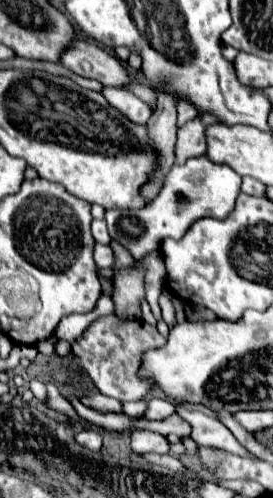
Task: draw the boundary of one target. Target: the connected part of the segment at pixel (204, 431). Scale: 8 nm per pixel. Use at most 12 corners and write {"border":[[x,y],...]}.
{"border":[[201,412],[179,414],[199,446],[255,458],[227,426]]}

